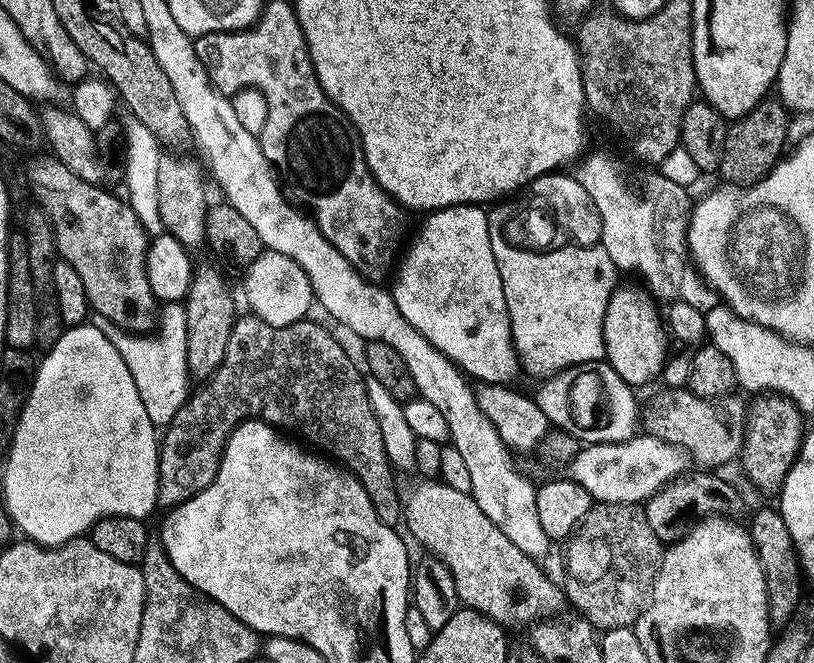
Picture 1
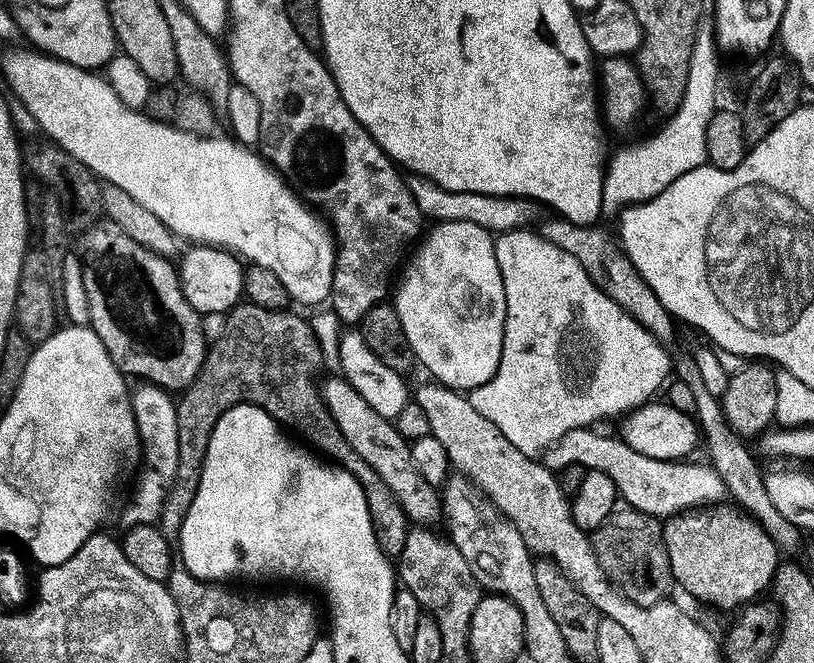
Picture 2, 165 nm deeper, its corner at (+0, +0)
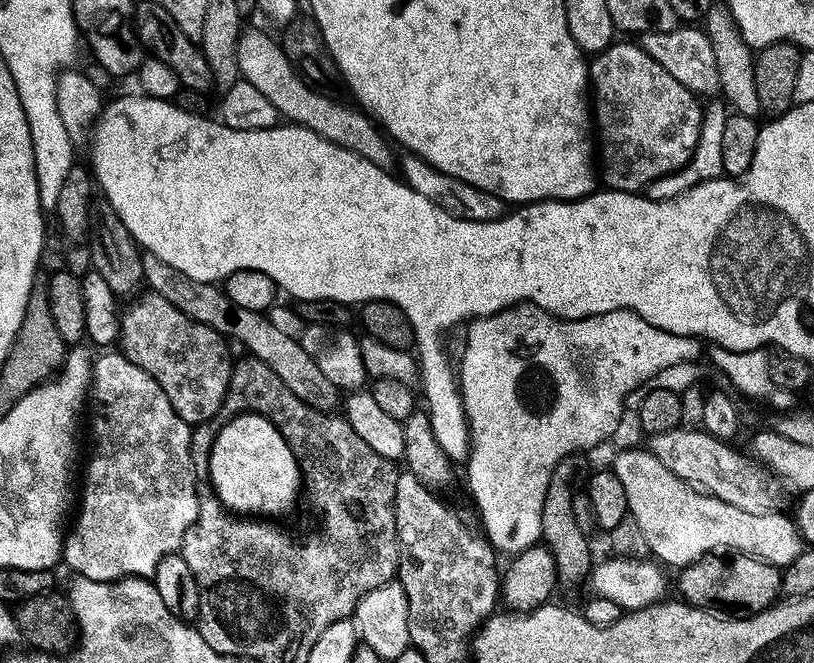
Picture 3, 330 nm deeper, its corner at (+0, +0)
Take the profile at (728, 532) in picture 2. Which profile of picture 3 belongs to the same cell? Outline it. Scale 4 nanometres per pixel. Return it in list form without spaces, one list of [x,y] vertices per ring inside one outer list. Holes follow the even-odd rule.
[[[736,552],[733,560],[727,560],[724,556],[727,555],[704,554],[694,563],[683,565],[679,569],[679,595],[691,605],[709,610],[739,610],[751,614],[771,608],[782,592],[781,569],[766,560],[750,556],[747,552]]]

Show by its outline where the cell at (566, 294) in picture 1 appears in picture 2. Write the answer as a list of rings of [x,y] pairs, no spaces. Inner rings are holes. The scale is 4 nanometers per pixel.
[[[506,231],[495,237],[498,270],[502,270],[502,282],[506,294],[506,314],[508,315],[504,323],[502,358],[498,362],[498,370],[494,374],[494,378],[490,378],[490,382],[486,382],[482,386],[471,389],[467,393],[467,397],[468,401],[474,406],[474,410],[478,410],[478,414],[482,414],[482,418],[490,418],[490,422],[494,422],[494,426],[498,426],[498,430],[502,430],[502,434],[506,434],[506,438],[510,438],[510,442],[514,442],[514,446],[518,446],[518,450],[522,450],[527,456],[536,458],[543,454],[554,442],[558,442],[558,438],[562,438],[562,434],[566,434],[570,430],[592,428],[599,425],[596,424],[599,420],[608,420],[611,416],[623,417],[631,412],[633,408],[639,408],[641,404],[649,403],[655,397],[652,395],[660,387],[660,391],[665,387],[666,381],[673,371],[674,360],[671,355],[668,357],[667,350],[669,349],[659,340],[656,340],[647,329],[636,323],[635,318],[630,316],[627,310],[620,306],[618,302],[612,301],[591,280],[582,279],[578,258],[572,257],[566,250],[560,249],[550,241],[544,240],[539,234],[531,236],[528,232],[530,231]],[[579,280],[582,281],[580,288],[571,288],[568,285],[576,284]]]

